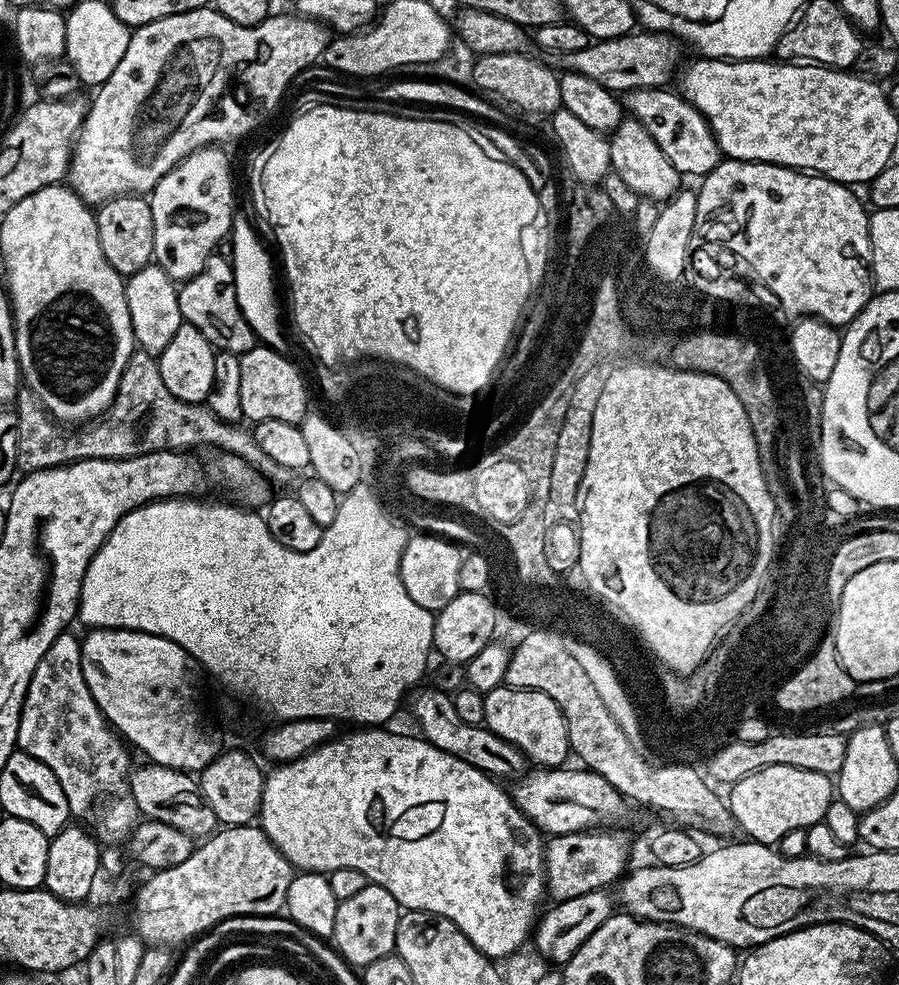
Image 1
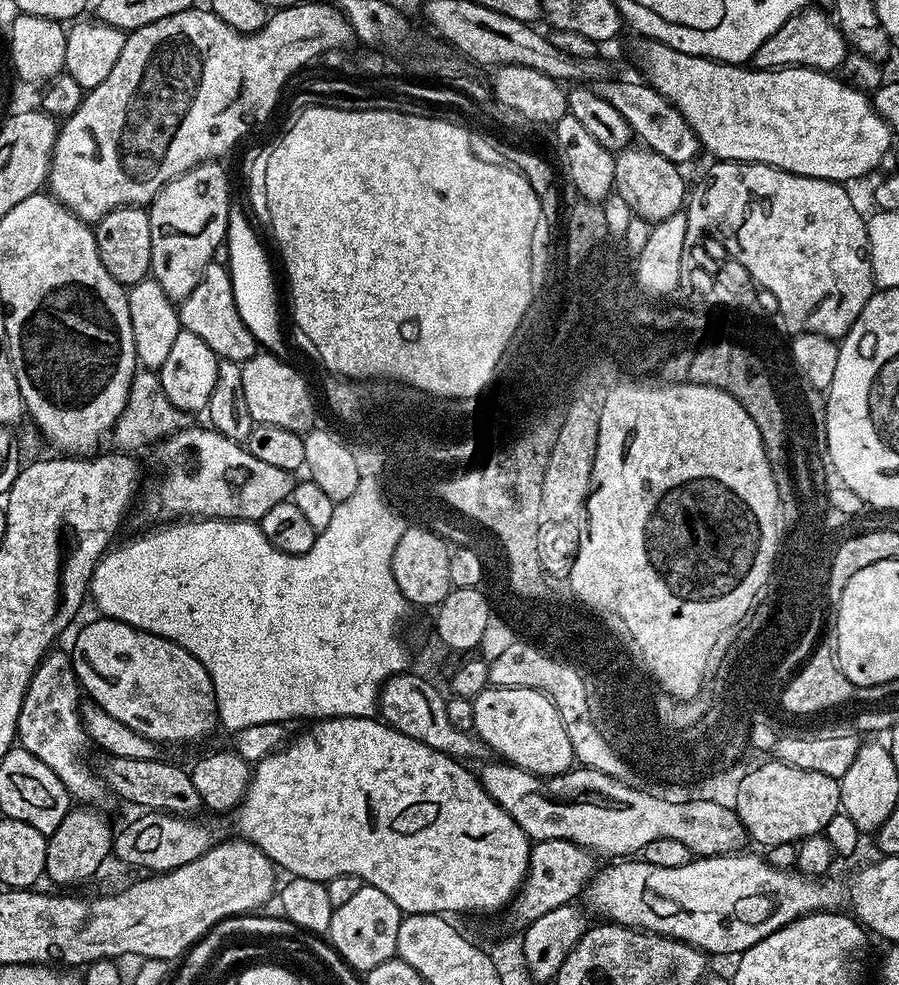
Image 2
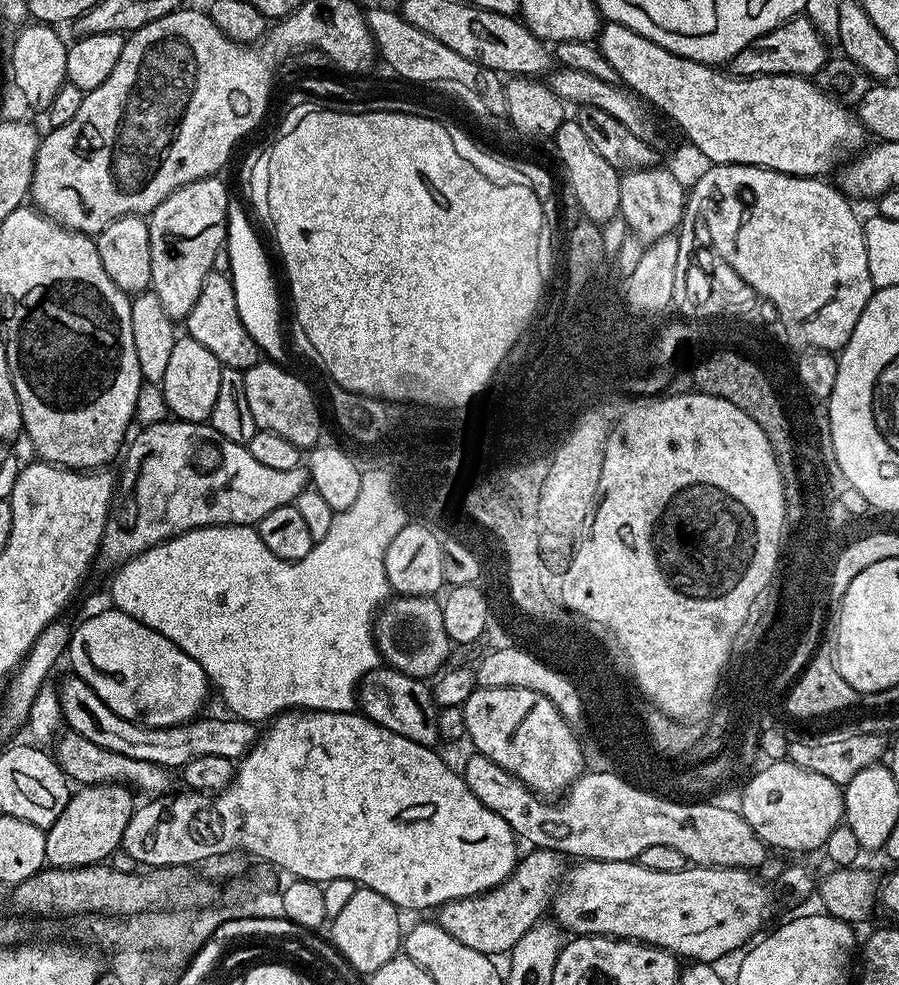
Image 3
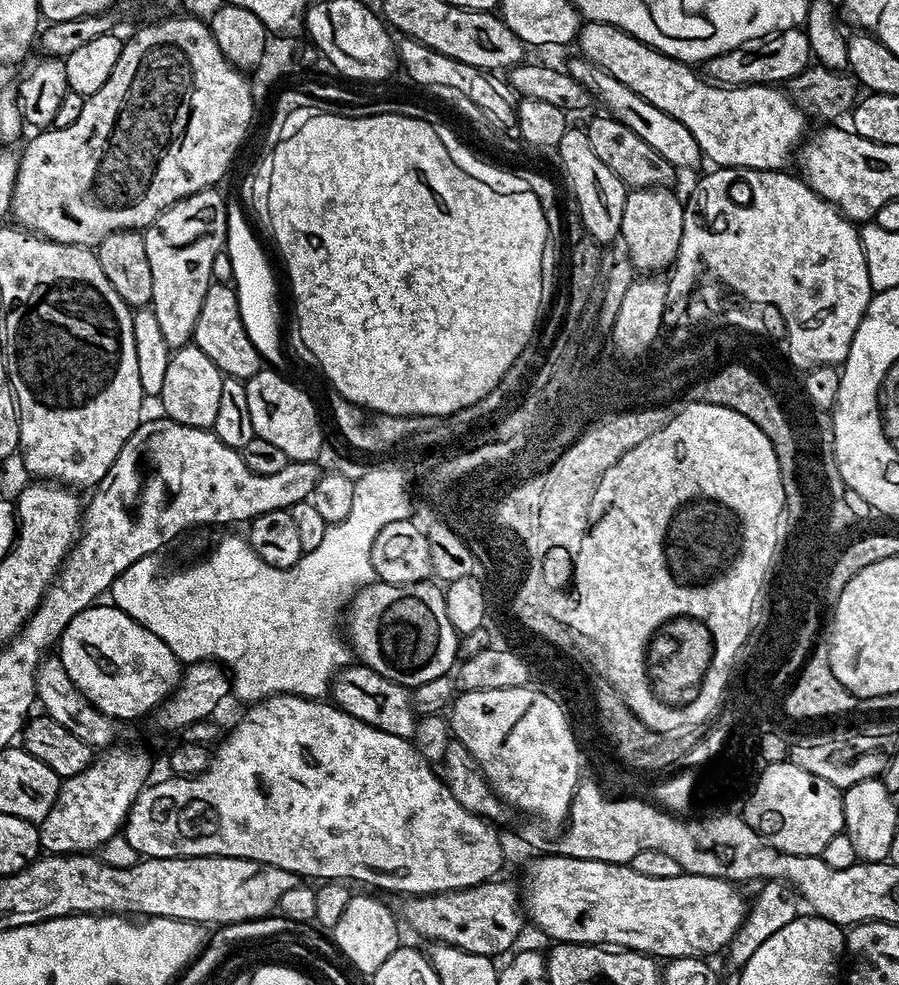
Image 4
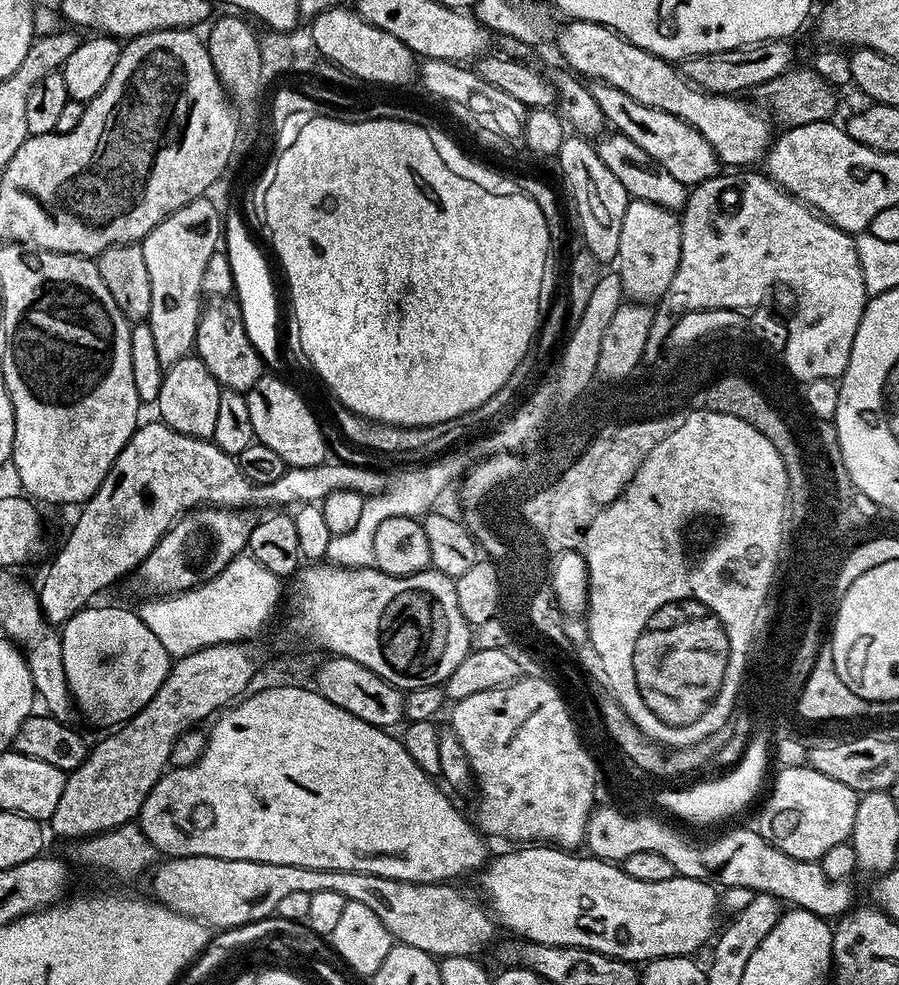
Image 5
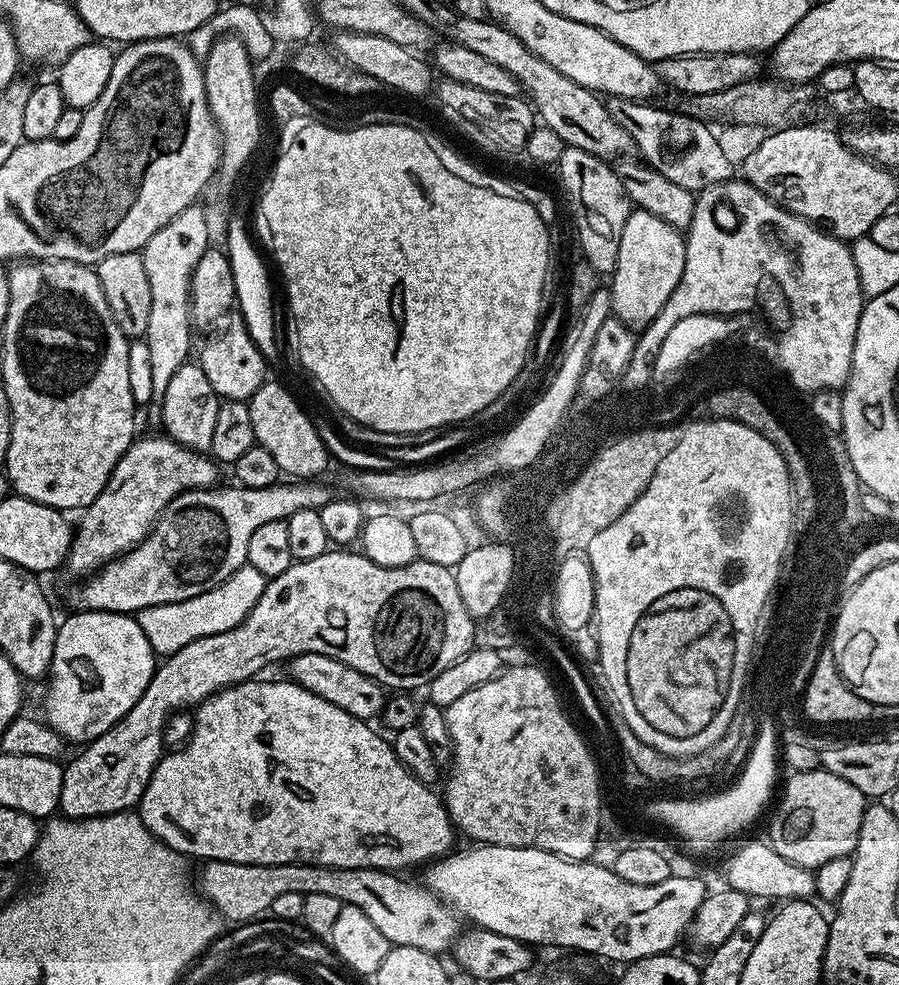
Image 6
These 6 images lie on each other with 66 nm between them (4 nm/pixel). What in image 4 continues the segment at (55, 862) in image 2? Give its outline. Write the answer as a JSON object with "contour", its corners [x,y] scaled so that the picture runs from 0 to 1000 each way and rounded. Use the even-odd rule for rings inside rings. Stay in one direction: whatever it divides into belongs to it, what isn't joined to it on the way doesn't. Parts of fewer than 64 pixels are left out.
{"contour":[[[126,757],[119,761],[112,762],[110,766],[103,771],[100,778],[91,784],[91,786],[82,786],[75,789],[67,797],[67,805],[60,814],[60,818],[56,818],[56,826],[51,826],[49,832],[43,834],[42,840],[44,842],[44,860],[53,867],[102,867],[108,863],[115,862],[116,857],[122,851],[127,851],[137,842],[142,835],[142,827],[149,818],[149,814],[155,812],[157,804],[160,803],[162,797],[166,795],[167,789],[165,787],[169,784],[169,772],[156,759],[133,759],[135,757]]]}

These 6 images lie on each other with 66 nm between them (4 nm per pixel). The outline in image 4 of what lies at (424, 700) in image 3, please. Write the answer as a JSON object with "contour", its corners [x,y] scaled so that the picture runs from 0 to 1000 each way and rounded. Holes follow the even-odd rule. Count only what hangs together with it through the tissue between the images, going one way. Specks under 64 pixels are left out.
{"contour":[[[388,673],[387,677],[374,683],[367,707],[374,718],[382,723],[420,741],[429,741],[429,745],[443,745],[455,749],[463,746],[465,724],[458,712],[458,703],[448,694],[438,692],[434,688],[425,688],[425,684],[420,684],[414,678],[408,678],[403,673]]]}

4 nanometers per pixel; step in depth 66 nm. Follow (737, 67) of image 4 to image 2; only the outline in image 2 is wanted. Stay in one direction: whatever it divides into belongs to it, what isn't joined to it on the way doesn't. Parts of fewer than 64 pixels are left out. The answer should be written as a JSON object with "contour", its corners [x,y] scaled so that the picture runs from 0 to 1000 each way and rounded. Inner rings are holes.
{"contour":[[[900,6],[870,22],[870,26],[861,30],[861,35],[857,35],[848,47],[843,47],[834,65],[839,69],[908,69],[925,75],[938,68],[944,54],[943,45],[929,19],[918,9]]]}

